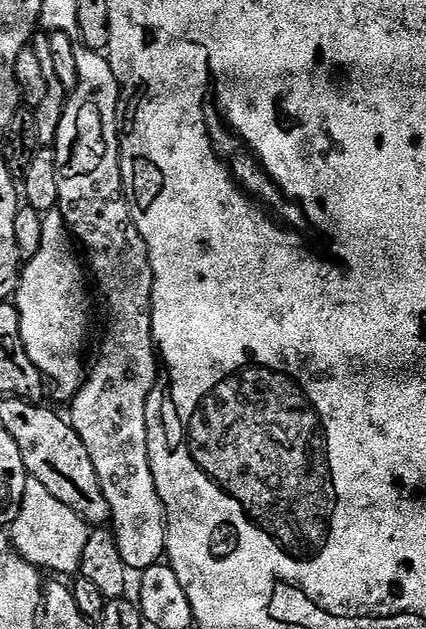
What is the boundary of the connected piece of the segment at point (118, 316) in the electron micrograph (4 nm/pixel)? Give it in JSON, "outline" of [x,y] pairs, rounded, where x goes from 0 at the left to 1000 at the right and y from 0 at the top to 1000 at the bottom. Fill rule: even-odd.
{"outline":[[[207,78],[183,79],[181,107],[185,129],[169,140],[167,149],[160,153],[153,178],[148,180],[148,192],[138,199],[129,223],[138,313],[143,315],[138,334],[153,343],[153,358],[167,369],[169,378],[183,388],[190,385],[209,397],[209,412],[218,417],[218,431],[228,436],[228,450],[237,455],[239,466],[246,467],[249,485],[256,486],[256,528],[246,533],[246,547],[237,552],[237,566],[230,568],[228,579],[214,583],[204,601],[192,607],[188,618],[181,620],[178,628],[171,630],[167,639],[160,642],[160,647],[164,647],[162,655],[157,655],[157,665],[171,674],[176,688],[185,688],[195,707],[204,707],[204,720],[214,727],[228,757],[242,771],[242,781],[258,806],[261,843],[275,854],[279,879],[289,879],[289,892],[300,898],[305,909],[329,911],[380,893],[383,884],[387,882],[387,804],[369,782],[364,758],[354,752],[350,715],[345,714],[345,638],[354,631],[359,615],[369,610],[373,601],[373,560],[366,545],[359,542],[359,423],[350,413],[350,393],[340,388],[340,378],[331,375],[322,362],[317,342],[308,334],[305,318],[298,315],[296,299],[293,304],[284,299],[284,278],[289,280],[289,267],[284,262],[286,210],[279,207],[279,196],[275,202],[275,162],[286,162],[289,157],[286,134],[265,114],[265,105],[258,103],[254,92],[239,83]]]}

